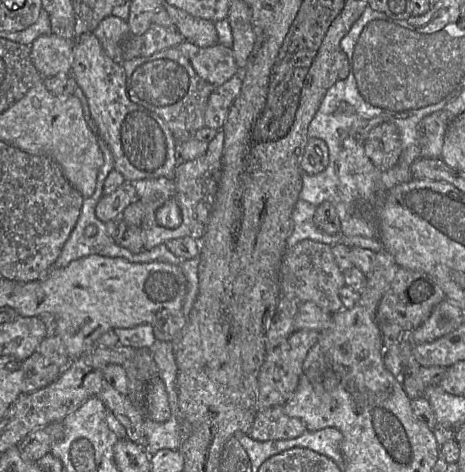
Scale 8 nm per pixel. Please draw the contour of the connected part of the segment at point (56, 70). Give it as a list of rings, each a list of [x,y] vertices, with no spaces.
[[[53,33],[37,37],[31,44],[31,60],[43,76],[72,72],[73,41],[68,41]]]

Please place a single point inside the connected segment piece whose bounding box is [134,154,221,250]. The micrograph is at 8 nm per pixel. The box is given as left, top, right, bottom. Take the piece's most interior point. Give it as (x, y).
(194, 185)

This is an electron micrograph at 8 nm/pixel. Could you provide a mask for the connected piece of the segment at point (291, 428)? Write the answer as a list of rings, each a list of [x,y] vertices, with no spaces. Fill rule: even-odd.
[[[277,405],[257,411],[247,435],[253,440],[264,442],[296,438],[305,431],[307,429],[300,419],[289,417],[283,405]]]

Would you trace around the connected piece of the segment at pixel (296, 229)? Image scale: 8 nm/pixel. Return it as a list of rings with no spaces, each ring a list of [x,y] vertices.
[[[300,198],[297,200],[292,212],[293,230],[287,240],[286,249],[292,248],[295,244],[305,239],[332,246],[340,243],[342,238],[345,237],[341,234],[329,235],[319,230],[314,223],[316,208]]]

